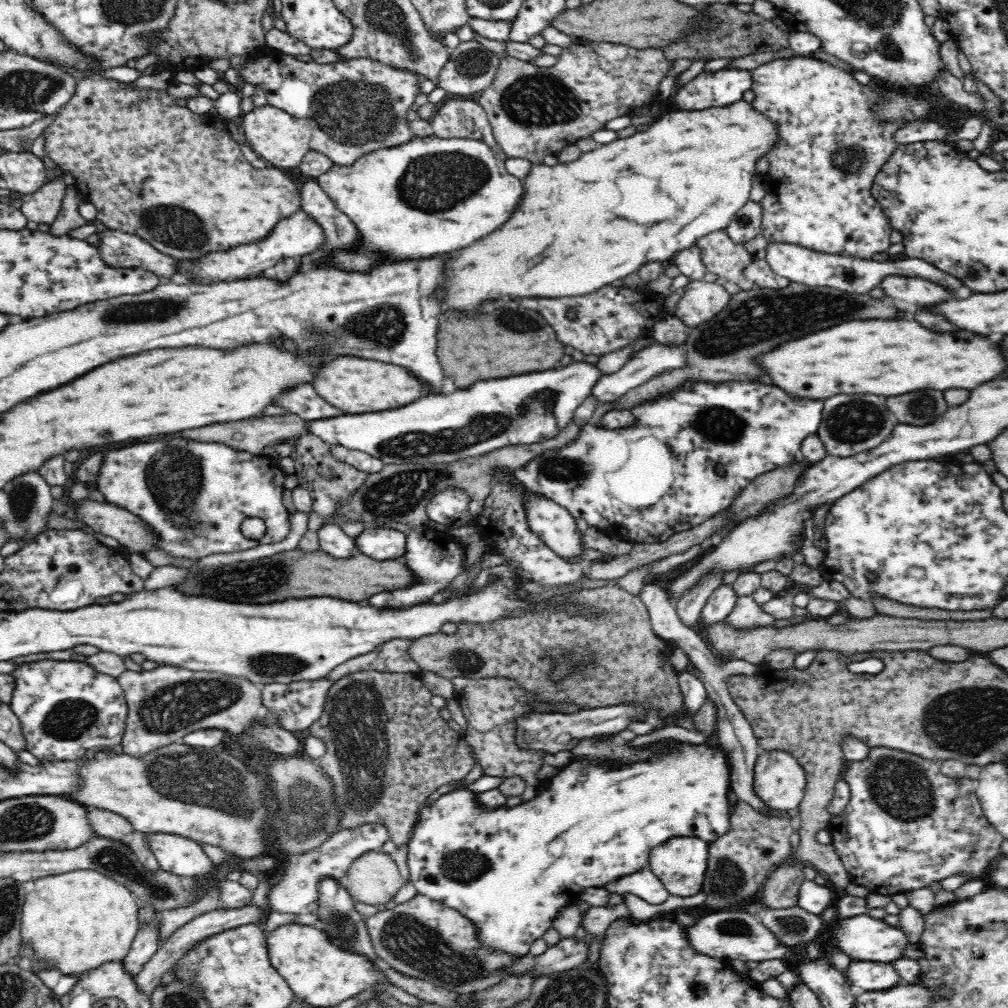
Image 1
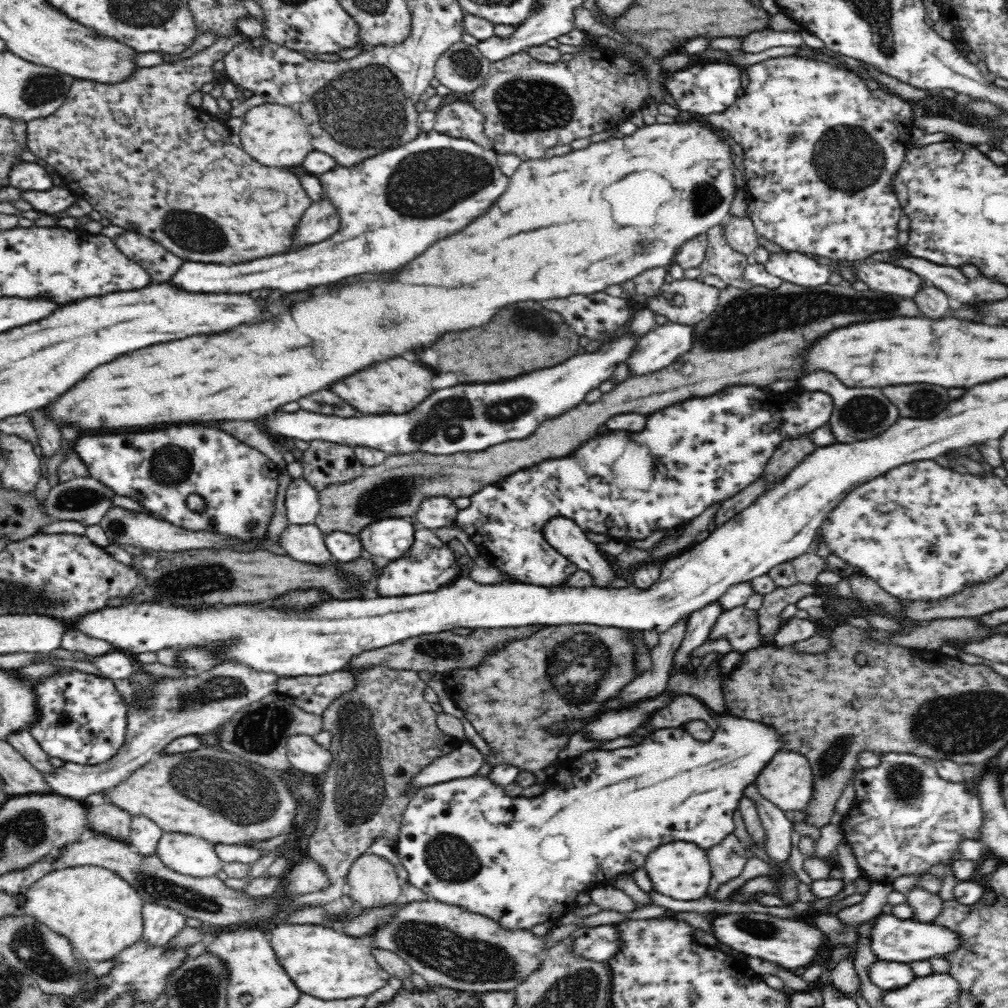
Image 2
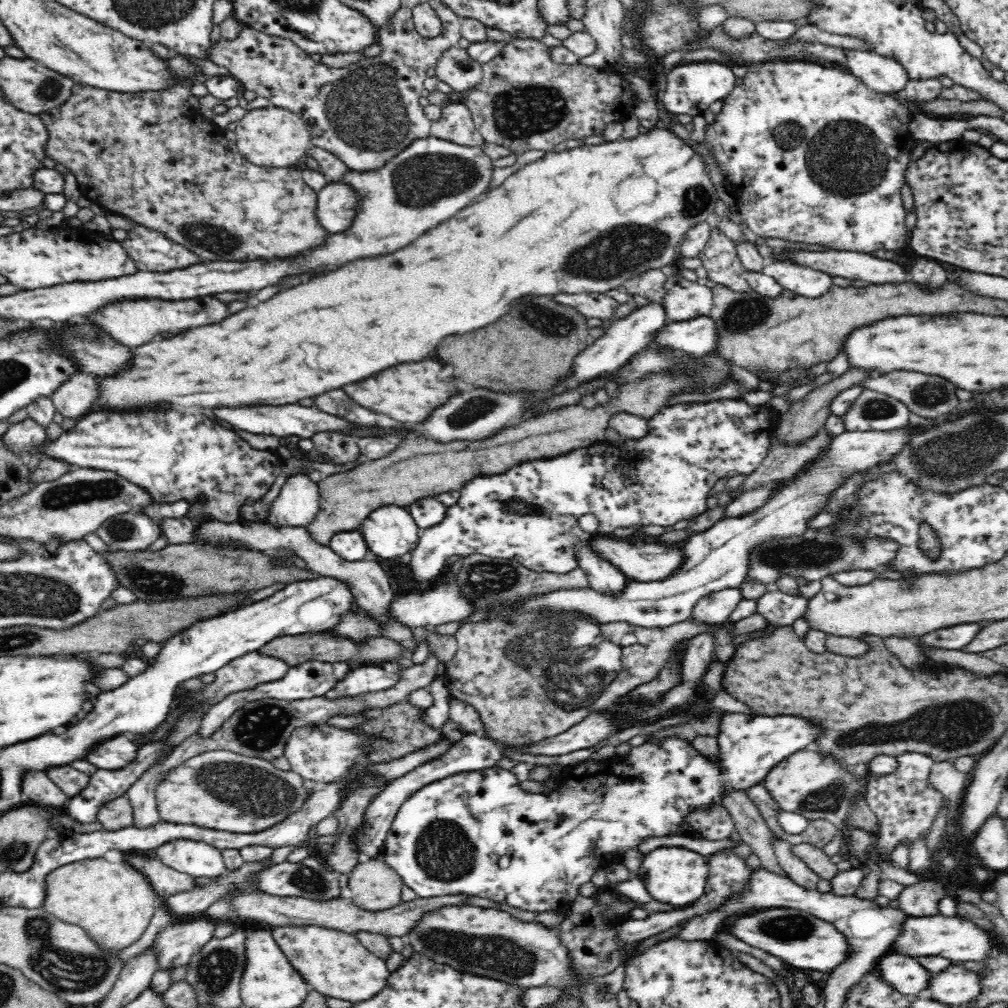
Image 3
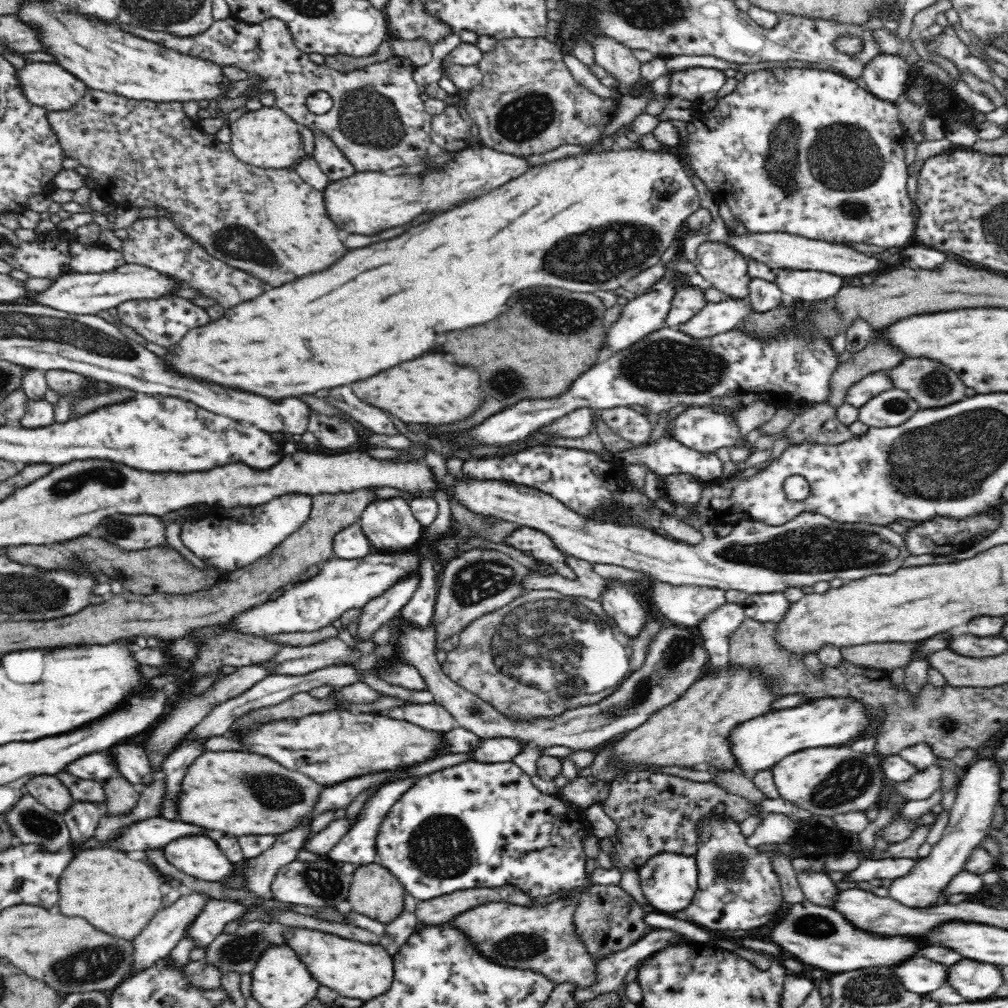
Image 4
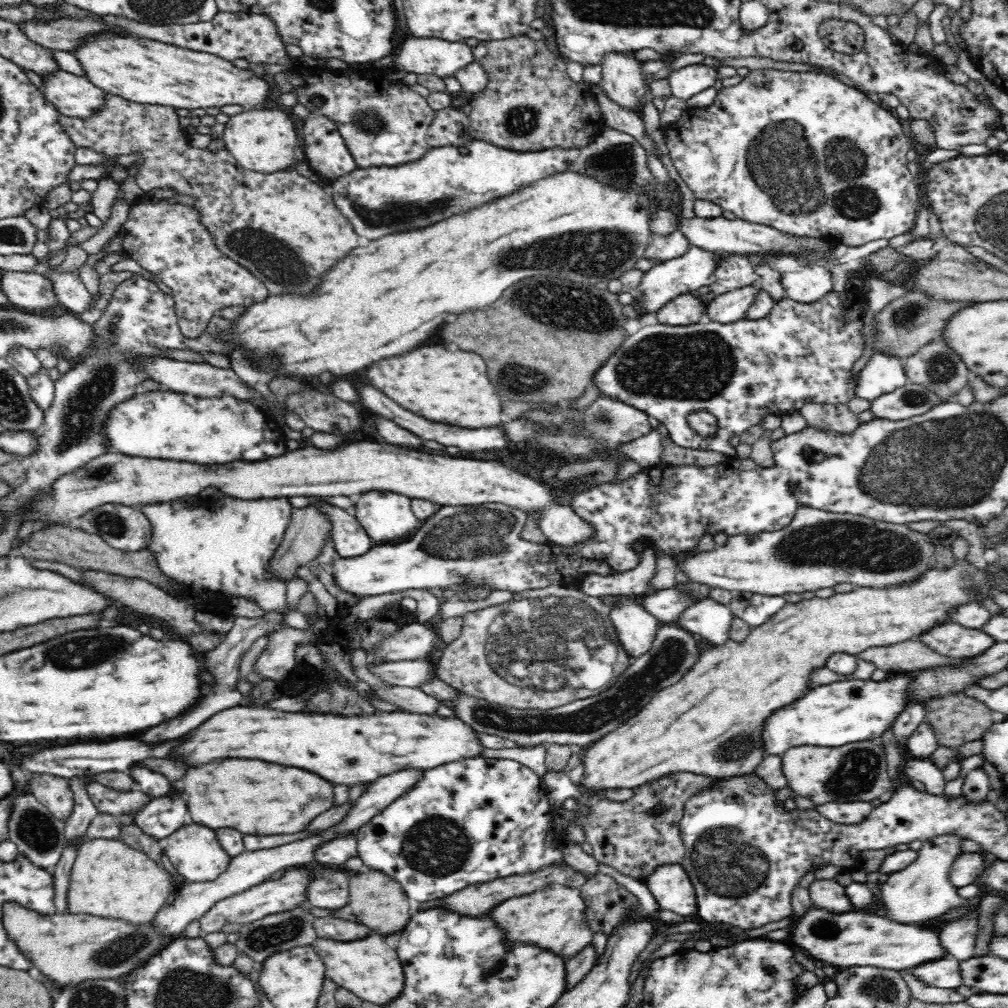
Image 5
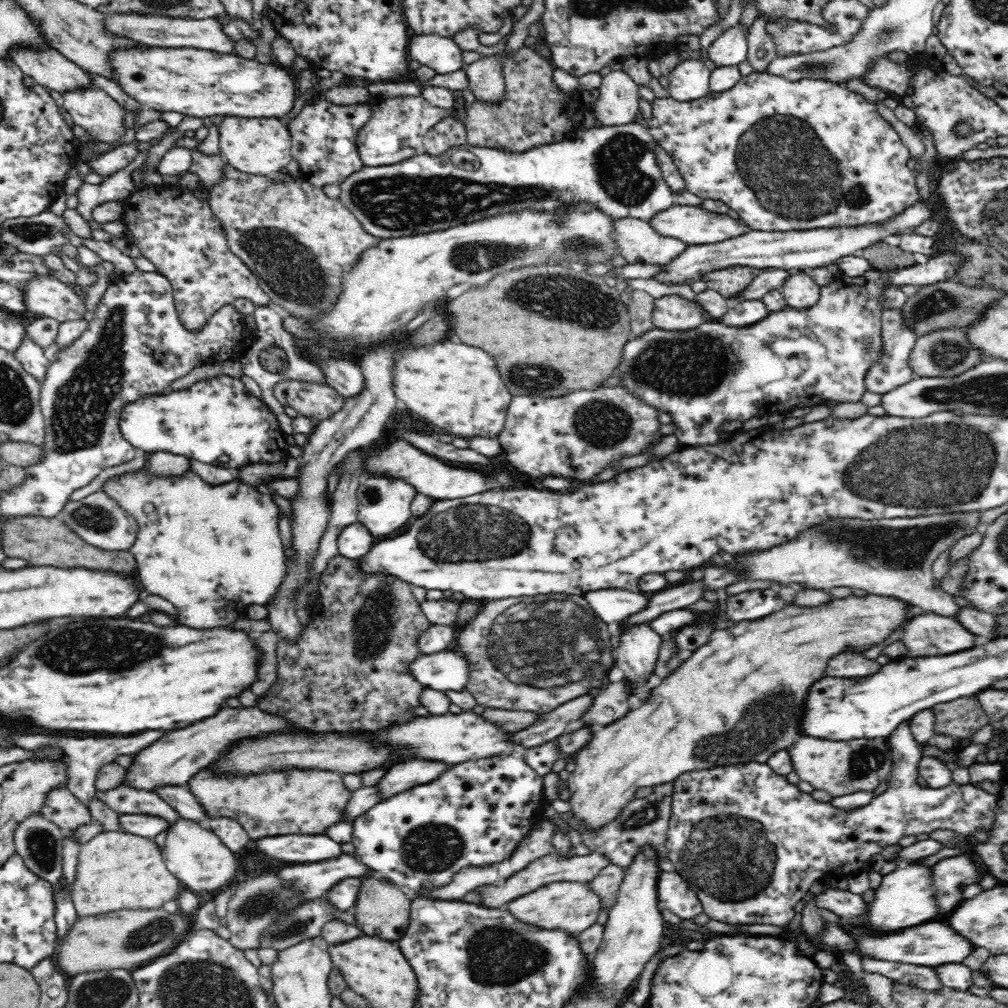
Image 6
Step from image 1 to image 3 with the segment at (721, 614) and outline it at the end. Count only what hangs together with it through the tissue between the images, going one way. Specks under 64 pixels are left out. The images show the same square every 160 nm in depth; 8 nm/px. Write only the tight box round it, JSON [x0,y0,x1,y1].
[517,638,691,756]

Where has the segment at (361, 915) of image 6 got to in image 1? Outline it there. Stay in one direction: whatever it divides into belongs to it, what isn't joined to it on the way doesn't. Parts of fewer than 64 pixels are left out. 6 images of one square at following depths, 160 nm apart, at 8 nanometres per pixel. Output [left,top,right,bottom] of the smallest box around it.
[339,850,406,906]

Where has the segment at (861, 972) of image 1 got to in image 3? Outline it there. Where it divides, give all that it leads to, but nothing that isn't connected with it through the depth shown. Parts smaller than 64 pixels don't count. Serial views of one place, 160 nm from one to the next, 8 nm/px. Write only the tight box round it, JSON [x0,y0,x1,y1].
[874,953,933,998]

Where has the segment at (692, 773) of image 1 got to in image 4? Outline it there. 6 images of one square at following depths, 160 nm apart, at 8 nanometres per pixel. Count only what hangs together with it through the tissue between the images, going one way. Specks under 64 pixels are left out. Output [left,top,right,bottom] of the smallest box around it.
[376,699,868,904]

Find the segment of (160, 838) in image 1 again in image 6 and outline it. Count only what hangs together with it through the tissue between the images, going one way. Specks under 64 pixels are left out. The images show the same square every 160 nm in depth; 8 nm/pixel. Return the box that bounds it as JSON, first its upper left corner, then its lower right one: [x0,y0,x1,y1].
[162,817,238,894]

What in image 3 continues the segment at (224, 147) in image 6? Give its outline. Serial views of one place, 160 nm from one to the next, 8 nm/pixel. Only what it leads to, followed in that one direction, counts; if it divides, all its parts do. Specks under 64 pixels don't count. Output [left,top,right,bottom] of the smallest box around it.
[236,107,310,167]

